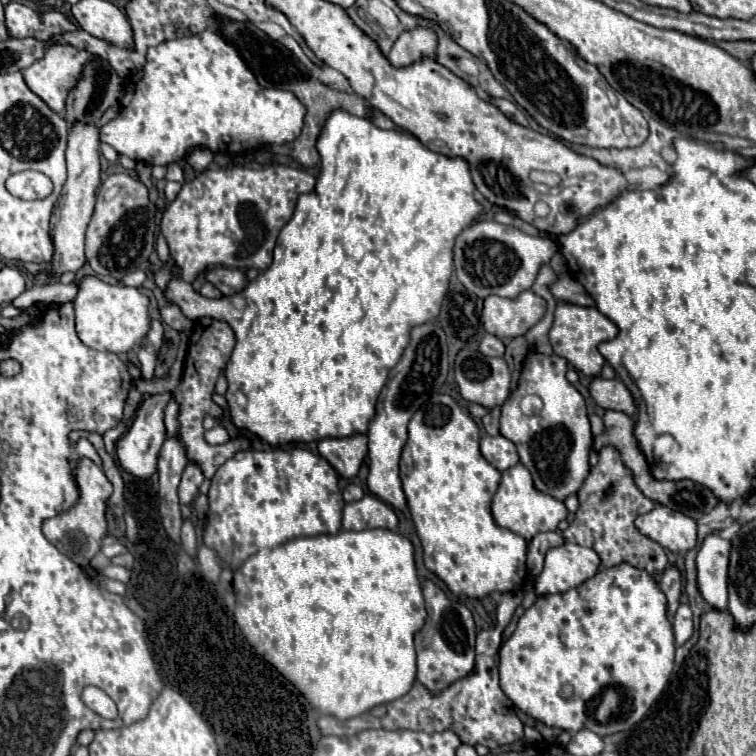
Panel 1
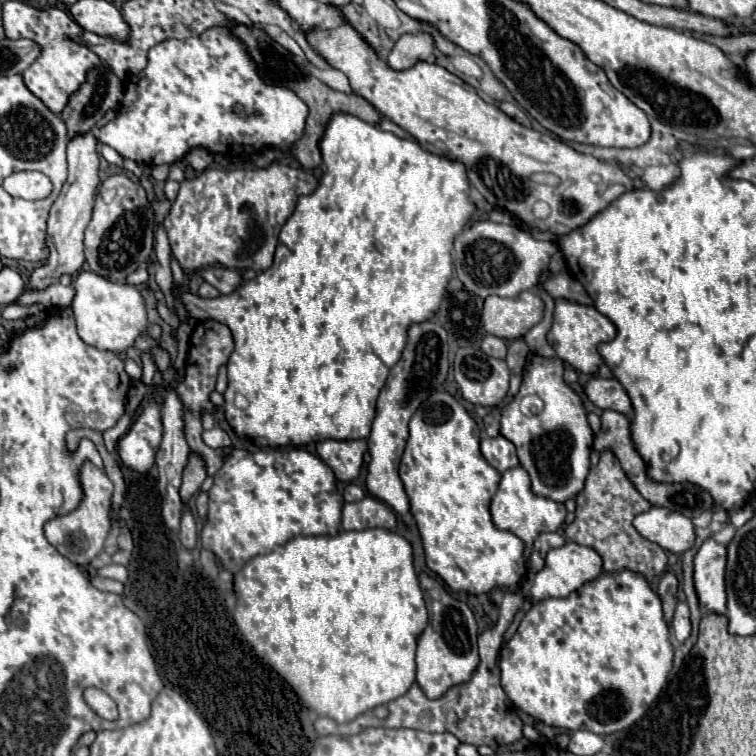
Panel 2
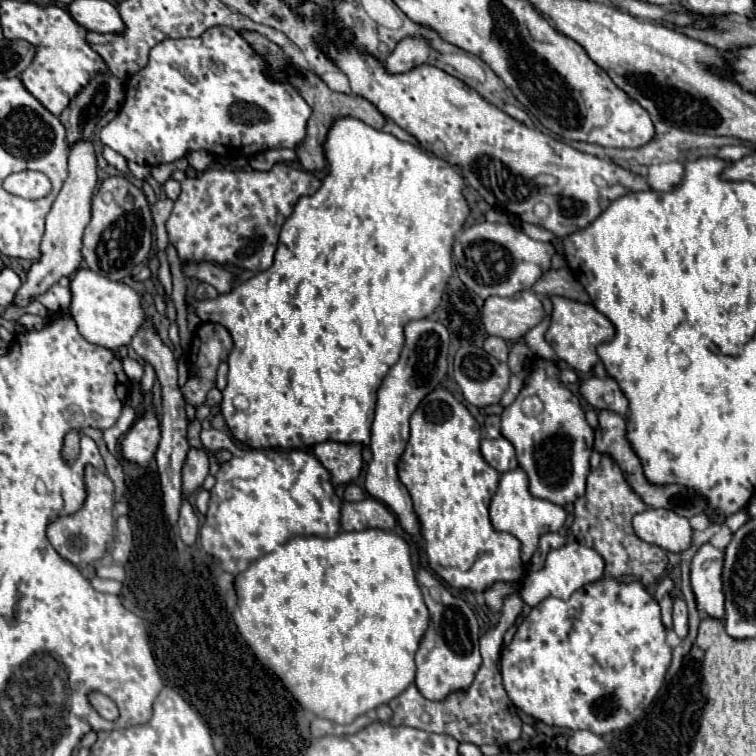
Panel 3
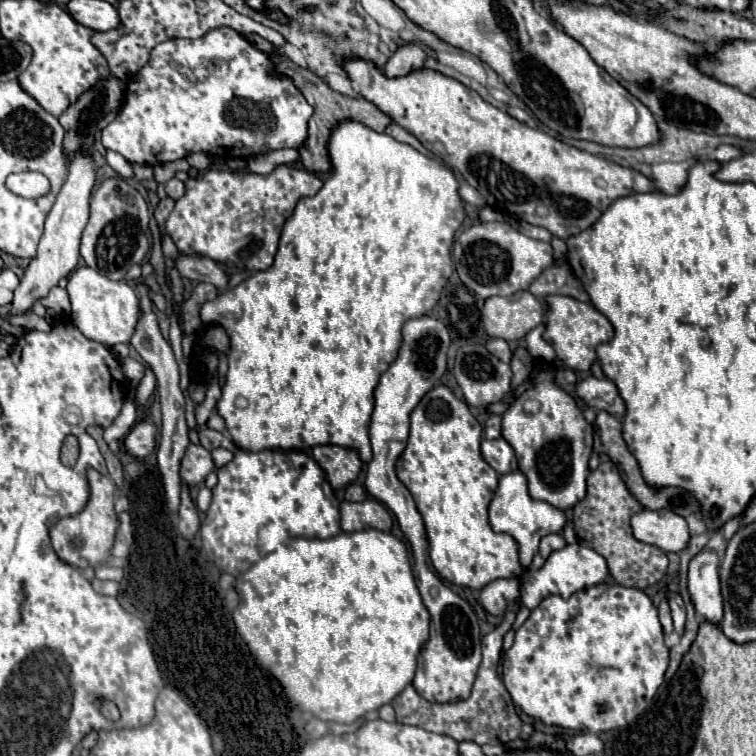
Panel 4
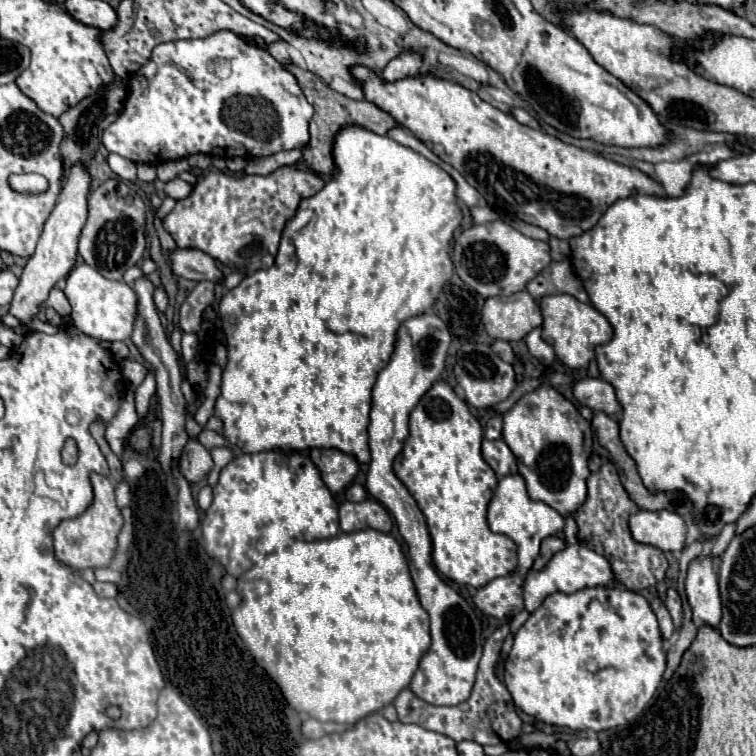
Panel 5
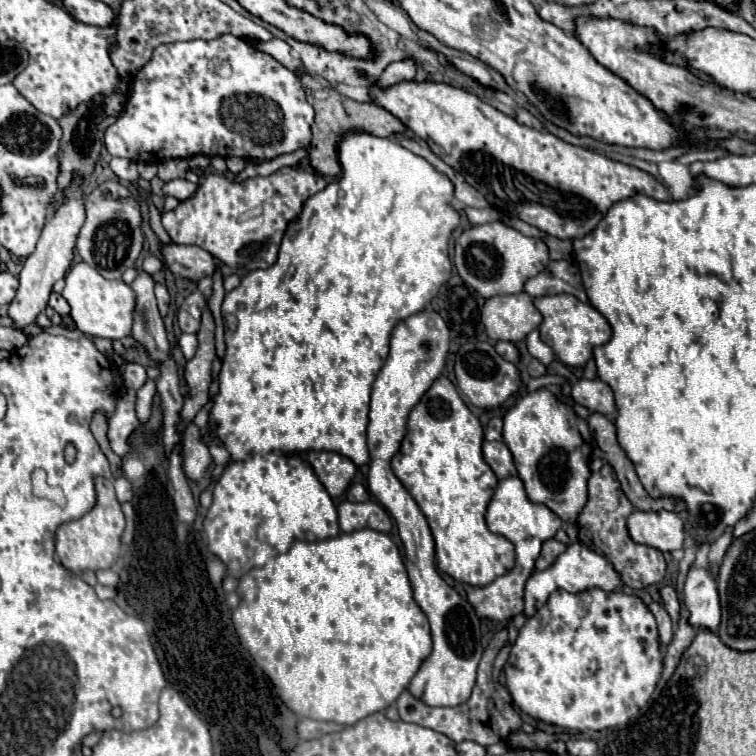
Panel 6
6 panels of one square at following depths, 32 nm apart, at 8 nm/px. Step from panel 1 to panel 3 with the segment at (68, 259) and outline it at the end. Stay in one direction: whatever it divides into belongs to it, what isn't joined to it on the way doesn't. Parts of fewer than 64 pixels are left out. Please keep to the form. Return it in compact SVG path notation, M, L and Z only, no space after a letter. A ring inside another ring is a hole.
M78 140L68 148L68 178L52 204L52 210L46 218L46 234L42 238L42 256L38 262L32 264L28 270L28 276L18 290L18 296L14 304L26 306L32 296L46 292L52 284L56 284L66 274L76 274L82 262L82 234L84 228L90 222L90 208L92 208L92 196L98 182L96 176L96 152L94 152L94 140Z

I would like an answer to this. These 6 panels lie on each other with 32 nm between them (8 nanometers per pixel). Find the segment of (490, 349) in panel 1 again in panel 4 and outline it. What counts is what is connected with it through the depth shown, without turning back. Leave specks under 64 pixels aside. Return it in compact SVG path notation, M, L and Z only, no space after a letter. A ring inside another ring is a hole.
M490 338L490 340L486 342L486 348L488 348L496 358L500 358L502 362L510 362L512 350L508 348L508 344L506 344L502 338Z

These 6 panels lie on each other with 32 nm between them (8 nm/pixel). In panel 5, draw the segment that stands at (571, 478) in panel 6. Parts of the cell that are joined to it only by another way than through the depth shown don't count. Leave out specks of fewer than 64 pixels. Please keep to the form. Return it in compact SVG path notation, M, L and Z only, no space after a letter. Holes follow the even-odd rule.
M542 384L534 392L524 394L504 414L502 438L512 446L530 498L552 506L564 516L574 514L586 498L586 480L590 476L588 458L592 452L592 428L578 408L556 388Z

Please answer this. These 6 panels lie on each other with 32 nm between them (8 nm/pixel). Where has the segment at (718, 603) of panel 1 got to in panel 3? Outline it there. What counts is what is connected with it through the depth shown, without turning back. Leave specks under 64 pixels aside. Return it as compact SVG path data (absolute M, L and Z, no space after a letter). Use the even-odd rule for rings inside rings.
M706 542L692 558L692 590L698 610L712 618L724 618L724 590L722 590L724 550Z

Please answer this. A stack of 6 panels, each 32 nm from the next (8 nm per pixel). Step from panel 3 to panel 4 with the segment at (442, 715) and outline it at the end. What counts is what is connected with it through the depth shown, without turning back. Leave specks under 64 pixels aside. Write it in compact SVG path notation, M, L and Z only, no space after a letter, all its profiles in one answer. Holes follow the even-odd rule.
M510 602L506 606L506 612L502 616L500 626L496 626L490 634L486 634L482 638L482 664L478 668L472 692L466 700L448 702L448 704L428 702L414 690L414 686L408 686L402 694L398 694L390 702L394 712L396 712L396 722L420 726L420 728L424 728L428 732L436 732L436 734L446 734L446 736L454 738L456 742L470 740L470 742L476 742L480 746L484 746L484 744L508 744L508 742L516 740L520 736L522 720L518 718L516 706L502 684L502 678L498 674L498 662L500 662L500 654L502 654L502 638L512 628L512 622L514 622L518 610L520 610L520 602Z

